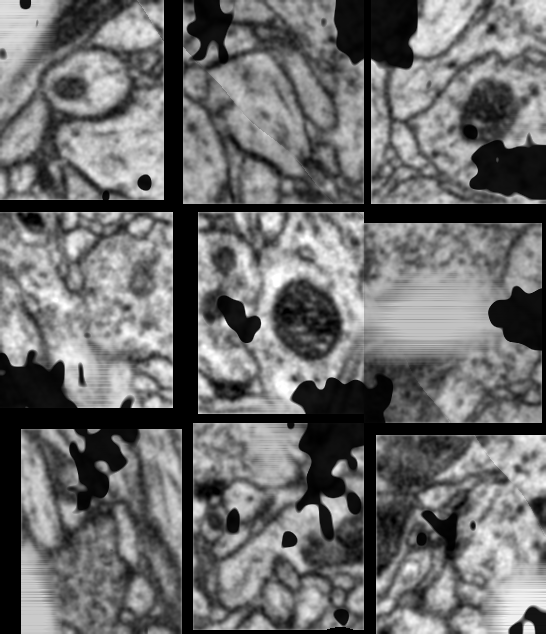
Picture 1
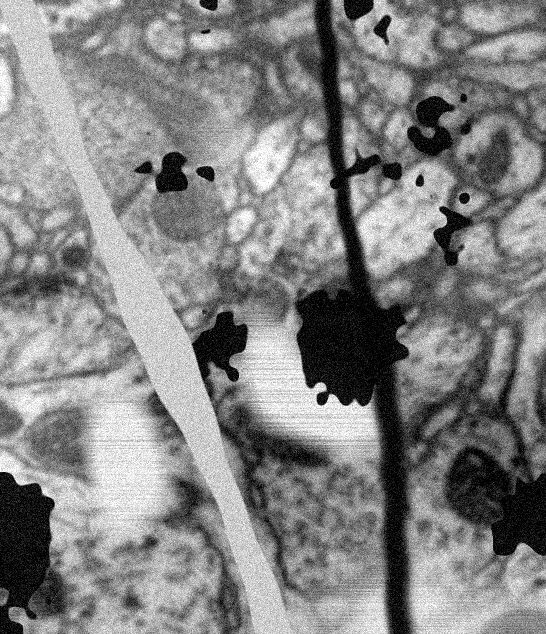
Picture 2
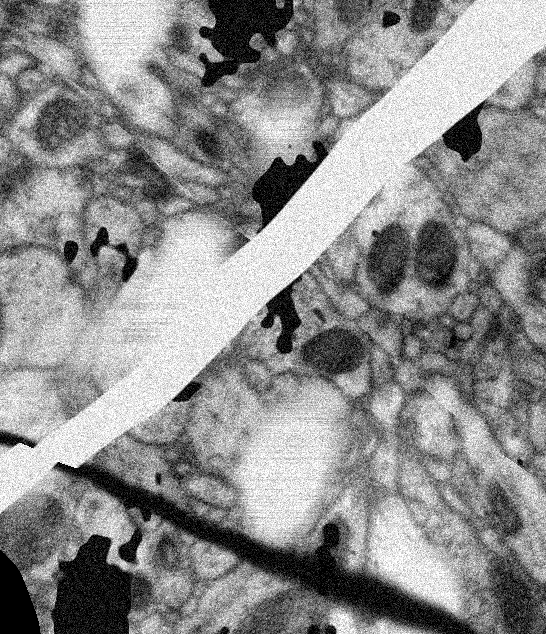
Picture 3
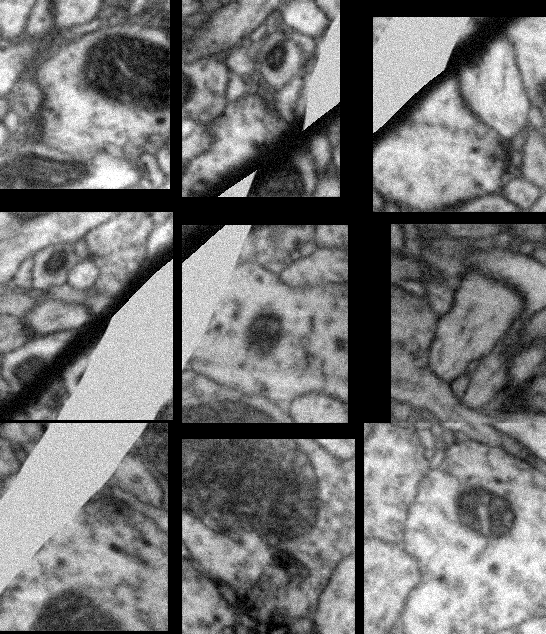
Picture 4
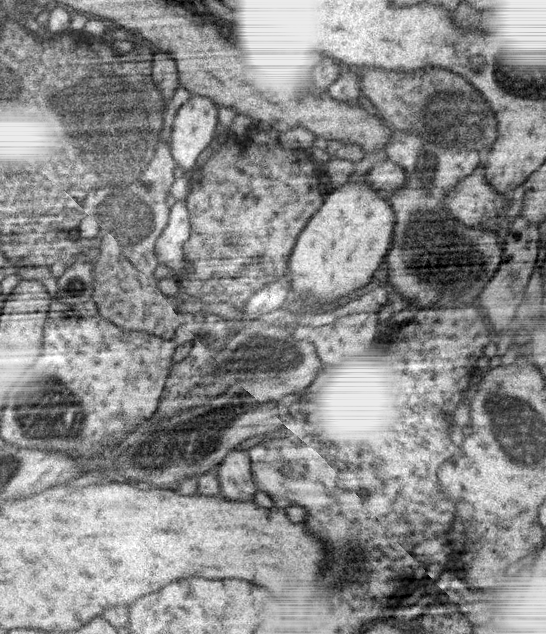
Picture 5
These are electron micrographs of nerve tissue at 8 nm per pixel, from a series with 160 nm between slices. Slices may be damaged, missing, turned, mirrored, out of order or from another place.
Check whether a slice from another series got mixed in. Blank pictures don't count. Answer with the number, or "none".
3

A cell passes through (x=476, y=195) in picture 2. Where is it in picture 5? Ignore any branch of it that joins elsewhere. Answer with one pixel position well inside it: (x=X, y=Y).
(x=385, y=178)

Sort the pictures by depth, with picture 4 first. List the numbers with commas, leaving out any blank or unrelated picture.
4, 1, 2, 5

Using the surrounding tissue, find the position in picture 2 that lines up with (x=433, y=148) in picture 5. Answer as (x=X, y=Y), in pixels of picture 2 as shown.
(x=494, y=177)

